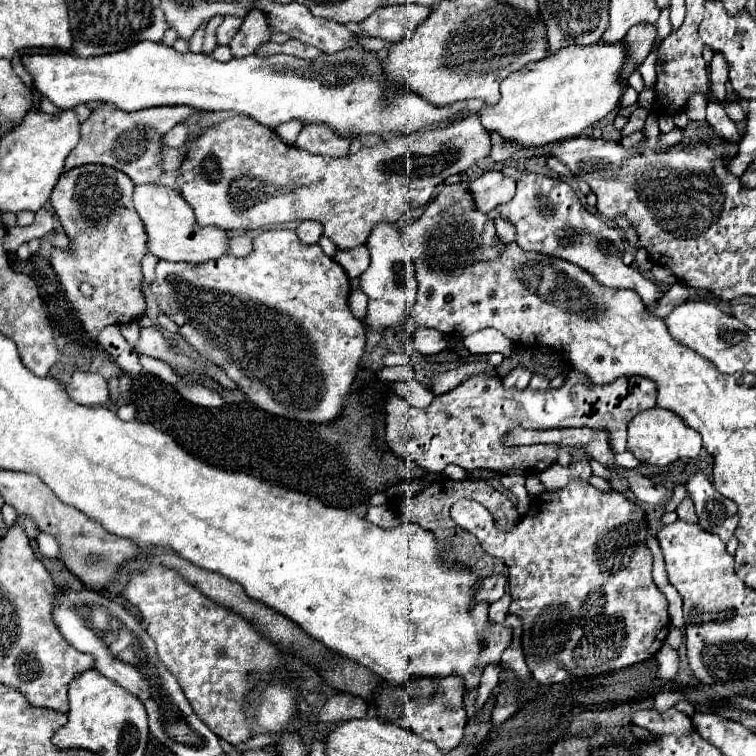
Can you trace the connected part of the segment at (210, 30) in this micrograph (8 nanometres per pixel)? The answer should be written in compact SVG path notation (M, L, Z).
M214 17L208 21L206 25L206 35L204 35L204 47L202 47L202 53L204 55L210 55L214 51L214 47L218 47L218 41L216 41L216 27L222 23L222 17Z

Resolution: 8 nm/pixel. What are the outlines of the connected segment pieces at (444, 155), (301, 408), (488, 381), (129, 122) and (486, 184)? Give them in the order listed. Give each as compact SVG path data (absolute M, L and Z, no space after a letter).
M234 115L230 119L224 119L212 127L206 127L196 139L192 139L188 143L188 151L186 151L186 157L178 169L178 189L182 193L182 197L188 201L188 205L194 209L196 213L196 219L200 225L216 225L216 227L222 227L226 231L252 231L252 229L262 229L262 227L268 227L268 225L280 225L280 223L288 223L288 221L304 221L304 219L310 219L310 221L320 221L322 227L324 227L324 235L328 239L334 241L334 245L338 249L354 249L358 245L364 245L366 239L368 239L368 233L372 231L372 227L380 221L390 221L390 223L396 223L406 211L410 209L416 209L416 207L424 207L432 201L434 193L436 193L436 187L440 187L444 183L444 179L448 175L456 175L456 173L462 173L466 171L470 165L474 165L476 161L488 157L490 153L490 133L484 131L484 127L480 125L480 119L478 117L466 117L450 127L444 127L444 129L424 129L424 131L418 131L414 135L398 135L398 137L392 137L388 141L382 141L380 145L376 147L362 147L356 155L350 155L350 157L340 157L340 159L332 159L332 157L322 157L322 155L312 155L308 151L302 151L298 147L292 147L292 145L286 145L278 135L276 131L268 129L268 127L262 127L260 123L256 123L254 119L250 117L244 117L244 115Z
M272 229L264 231L254 237L254 251L248 257L234 257L234 255L224 255L218 261L208 261L200 265L192 263L170 263L170 261L160 261L156 267L156 281L152 283L152 291L156 293L156 299L162 307L162 311L176 323L180 325L180 335L206 359L216 363L226 371L226 375L236 381L238 389L242 389L252 403L256 403L260 409L288 417L288 419L298 419L298 421L312 421L312 423L328 423L336 419L342 411L342 405L346 401L346 395L350 391L350 385L354 381L354 375L358 371L360 357L364 353L364 325L354 319L350 307L348 307L348 295L350 295L350 279L346 271L332 259L326 257L320 245L306 245L298 239L294 229Z
M570 371L566 383L558 389L524 391L504 389L502 377L478 373L462 381L452 391L434 397L430 407L416 409L408 399L392 395L386 405L386 443L400 457L416 463L426 471L444 471L450 463L466 471L490 469L502 475L538 475L548 469L556 457L554 445L506 447L504 435L514 427L524 429L558 429L558 427L592 427L610 431L614 453L626 451L626 427L632 417L656 405L656 387L650 379L638 375L616 379L614 383L596 385L580 371Z
M100 105L92 111L92 115L80 125L80 143L68 155L64 171L70 171L80 165L98 163L108 165L118 171L124 171L136 185L156 183L162 177L160 155L162 155L162 137L174 125L184 123L196 111L192 107L154 107L146 111L118 111L114 105Z
M486 171L482 177L470 181L468 189L474 197L476 209L482 213L490 213L498 205L514 197L516 181L512 177L502 175L500 171Z

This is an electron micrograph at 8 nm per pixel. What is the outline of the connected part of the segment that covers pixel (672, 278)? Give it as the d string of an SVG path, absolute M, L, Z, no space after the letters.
M655 264L651 271L659 282L667 285L673 285L677 282L677 277L666 266Z

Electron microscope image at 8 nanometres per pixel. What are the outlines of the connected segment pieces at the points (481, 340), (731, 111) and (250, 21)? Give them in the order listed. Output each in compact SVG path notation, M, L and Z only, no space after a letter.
M482 329L466 337L464 347L474 355L490 355L490 353L510 355L514 351L514 343L496 329Z
M735 99L734 103L728 103L728 105L726 105L726 113L728 113L728 117L730 117L736 124L743 125L747 122L740 100L738 99Z
M250 11L244 17L242 27L230 41L230 49L234 57L246 57L252 55L262 43L268 43L270 29L266 23L266 17L260 11Z

